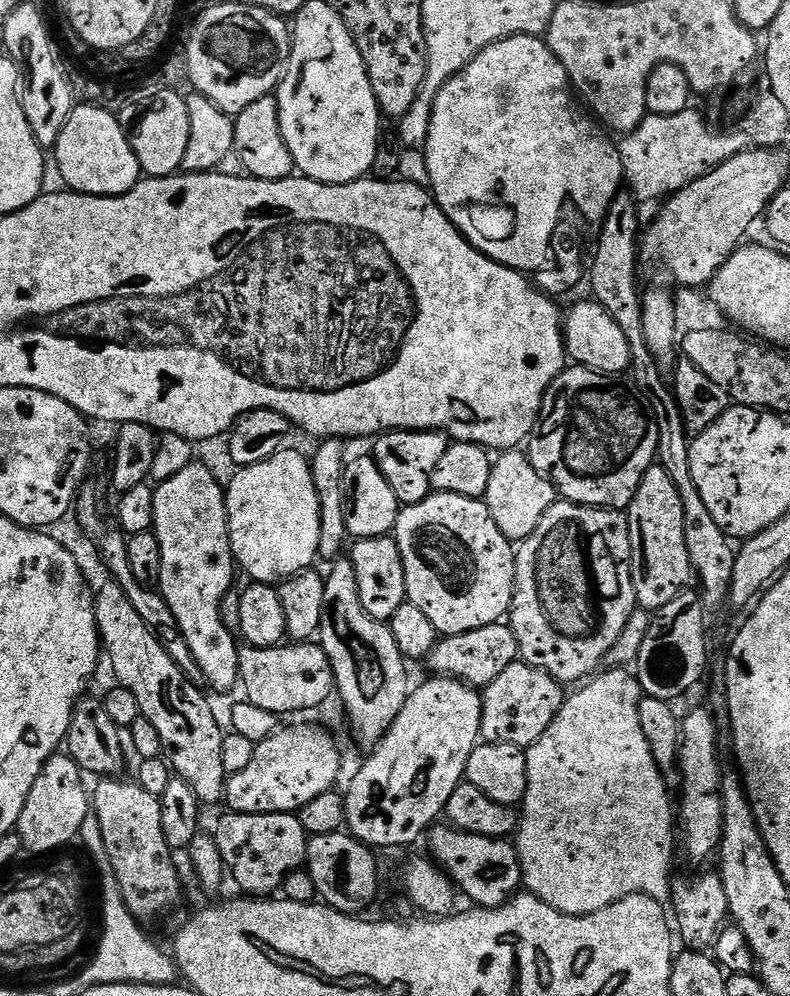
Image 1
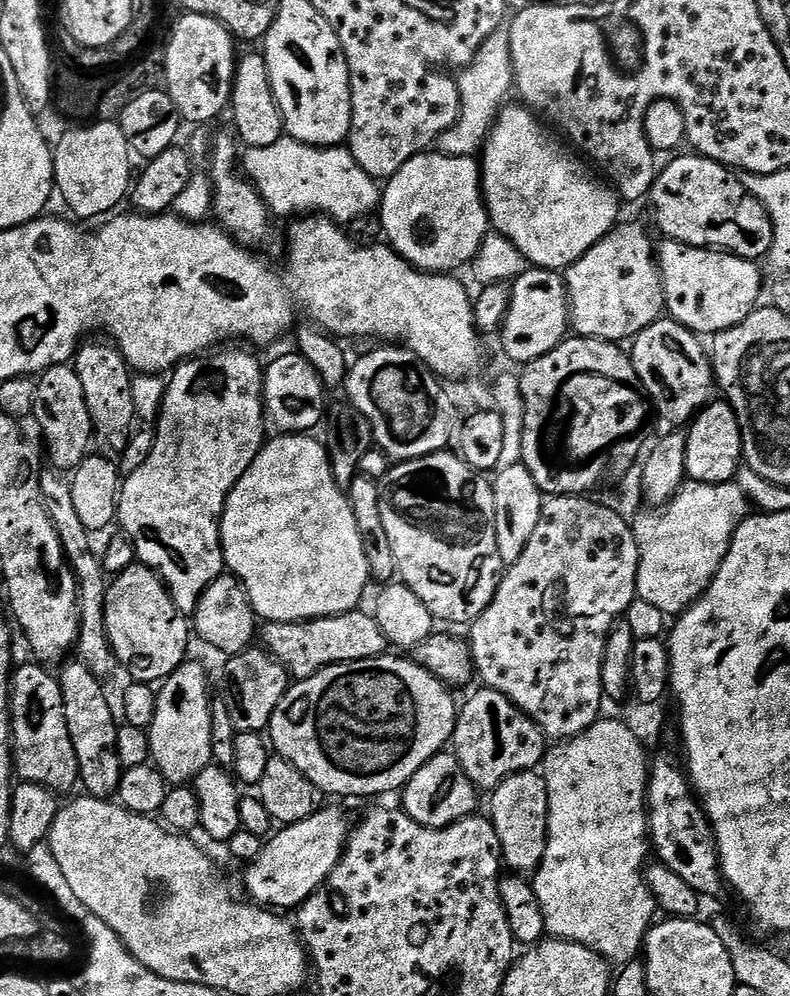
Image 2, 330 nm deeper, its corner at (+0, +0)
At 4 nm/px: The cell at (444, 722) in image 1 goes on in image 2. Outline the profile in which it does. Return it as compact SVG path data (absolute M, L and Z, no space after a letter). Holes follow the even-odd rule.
M321 807L319 812L310 814L310 818L302 818L302 822L285 824L272 837L264 840L264 849L247 865L244 872L244 888L248 891L247 899L257 906L269 910L284 910L280 908L299 909L314 893L320 891L327 884L330 874L338 866L344 856L344 847L348 845L350 823L344 817L340 808Z

